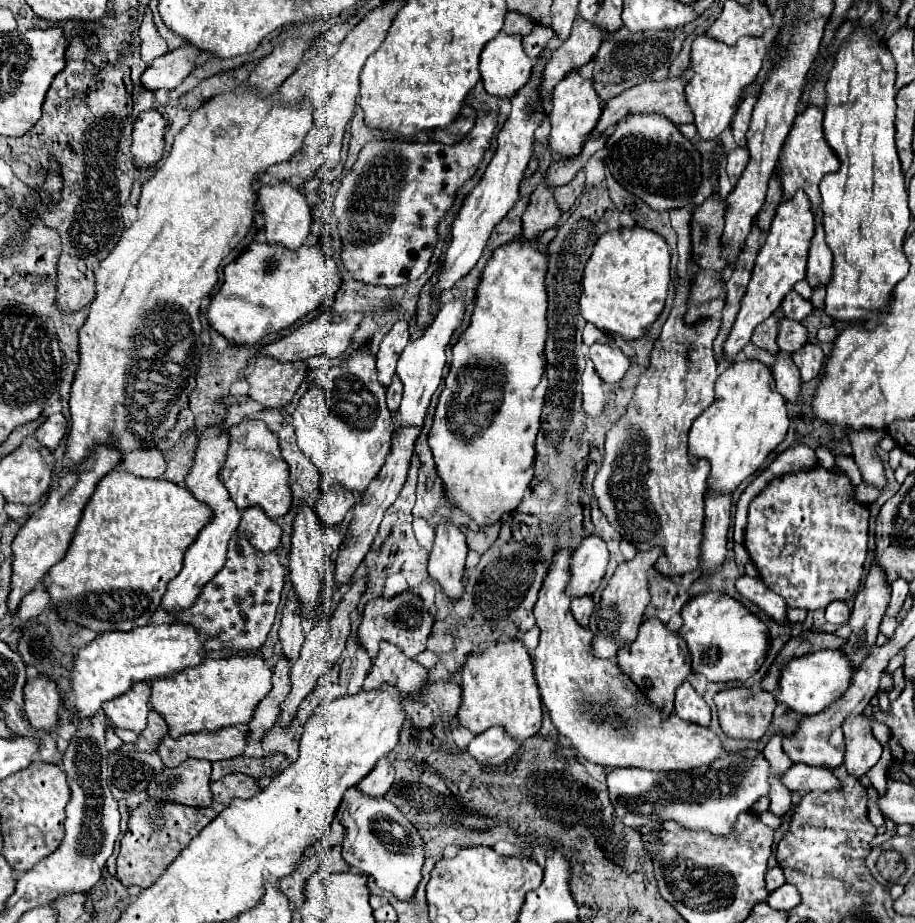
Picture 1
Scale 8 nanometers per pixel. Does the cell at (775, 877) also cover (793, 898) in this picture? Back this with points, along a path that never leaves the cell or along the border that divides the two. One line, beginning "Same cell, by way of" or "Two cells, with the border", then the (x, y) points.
Two cells, with the border (769, 895), (772, 892), (774, 892), (774, 890), (780, 888), (780, 886), (783, 886), (785, 883)

